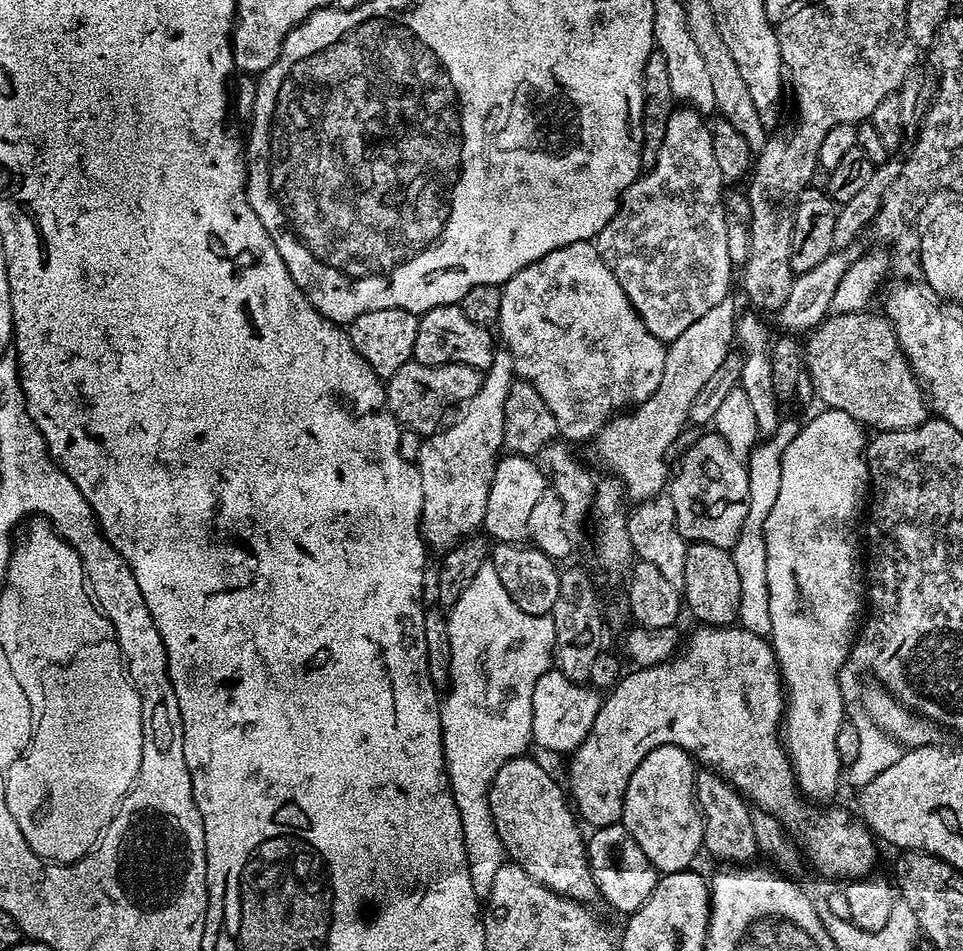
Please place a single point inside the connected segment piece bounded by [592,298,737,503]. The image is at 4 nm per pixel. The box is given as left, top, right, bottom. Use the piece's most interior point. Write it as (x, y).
(634, 444)

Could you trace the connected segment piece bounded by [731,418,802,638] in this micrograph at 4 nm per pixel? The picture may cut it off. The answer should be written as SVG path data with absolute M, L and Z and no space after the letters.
M788 418L781 419L773 435L757 443L746 460L748 508L740 536L733 544L731 551L742 585L742 599L739 603L737 619L739 625L747 632L765 638L771 635L772 627L770 626L769 583L766 582L764 524L774 508L775 499L778 498L781 486L781 459L801 427L800 422L788 420Z

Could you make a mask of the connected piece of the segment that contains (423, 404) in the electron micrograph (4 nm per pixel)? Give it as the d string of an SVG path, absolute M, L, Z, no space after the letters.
M411 359L407 364L387 377L388 409L396 418L396 423L421 438L427 438L437 431L440 419L447 414L448 408L463 405L464 401L474 398L484 381L484 372L474 366L461 364L439 364L426 366Z

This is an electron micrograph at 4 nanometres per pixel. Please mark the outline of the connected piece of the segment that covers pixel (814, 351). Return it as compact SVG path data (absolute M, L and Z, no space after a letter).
M872 310L863 312L837 312L829 315L812 331L808 344L803 345L806 376L812 379L812 388L821 400L821 405L839 412L850 414L861 426L869 424L872 430L889 432L918 426L929 419L930 404L926 399L925 389L912 373L912 367L900 349L896 332L892 329L891 320L883 315L875 316Z

